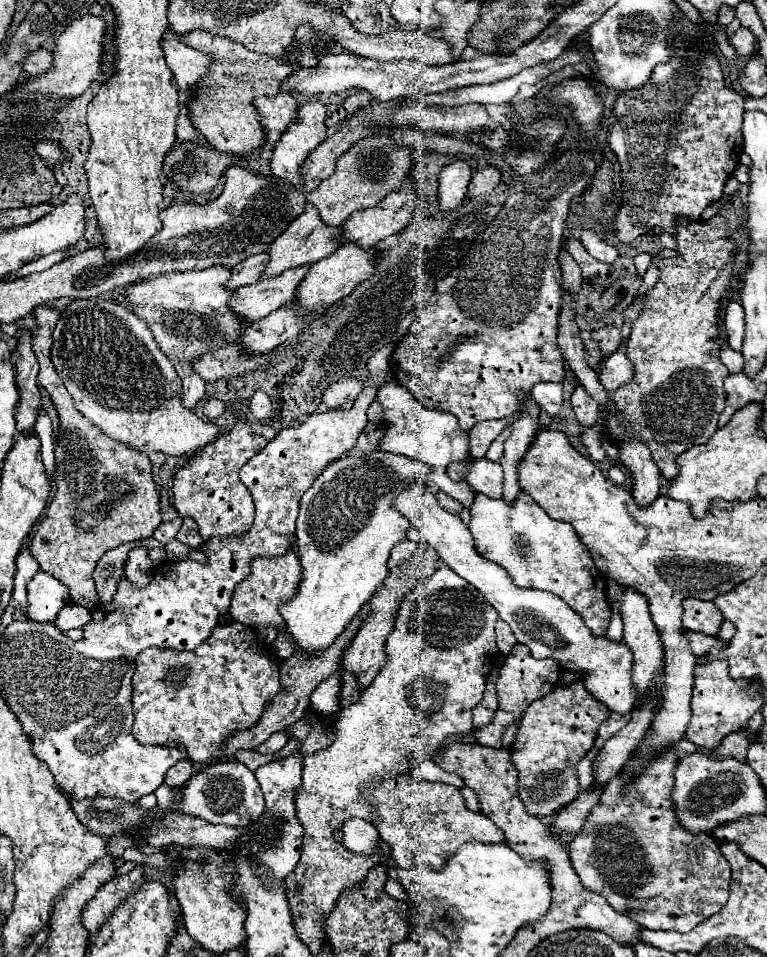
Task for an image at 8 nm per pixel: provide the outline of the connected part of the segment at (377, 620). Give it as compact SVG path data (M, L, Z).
M424 544L416 554L412 554L408 560L404 560L402 564L398 564L390 570L382 588L368 602L368 608L370 608L368 620L364 620L364 628L360 628L360 632L356 634L356 640L352 640L352 644L348 646L348 652L344 654L344 668L358 676L362 690L380 674L380 668L386 664L388 656L384 652L384 646L386 646L386 636L392 632L394 618L396 618L396 612L398 612L398 604L410 592L412 584L416 584L418 580L424 582L424 578L430 578L440 564L442 562L436 556L436 550L428 548L428 544Z

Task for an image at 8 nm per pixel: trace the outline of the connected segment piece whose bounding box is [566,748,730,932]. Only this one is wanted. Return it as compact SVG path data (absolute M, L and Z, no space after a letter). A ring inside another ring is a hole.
M664 748L662 752L658 752L654 760L644 764L642 772L636 774L634 780L624 782L620 776L608 780L598 804L588 814L588 820L580 830L580 836L576 836L566 848L582 884L588 890L604 896L616 912L632 916L632 920L650 930L690 932L700 922L720 912L722 906L728 902L730 866L720 854L720 848L712 836L704 832L692 834L686 828L682 828L682 824L678 824L672 804L676 764L678 764L676 750ZM700 848L710 848L718 856L718 864L714 868L700 866L698 860Z

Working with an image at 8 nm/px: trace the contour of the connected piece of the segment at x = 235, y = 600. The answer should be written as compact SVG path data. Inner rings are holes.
M288 548L288 552L284 556L252 560L250 574L232 592L228 612L232 614L232 618L236 622L248 624L250 628L270 626L270 624L276 628L282 628L278 606L296 594L296 588L300 584L300 574L302 574L302 568L300 568L298 556L292 548Z

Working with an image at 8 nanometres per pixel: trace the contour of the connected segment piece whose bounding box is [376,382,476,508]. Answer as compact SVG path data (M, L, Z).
M386 382L380 390L376 400L380 402L384 410L384 444L380 444L380 450L408 456L428 468L432 468L432 484L438 486L438 490L444 490L448 496L456 498L464 508L470 508L474 502L474 490L468 488L468 484L460 484L448 478L446 468L450 462L464 462L470 454L468 450L468 434L460 428L456 416L440 410L428 410L418 404L412 394L400 386L398 382Z

